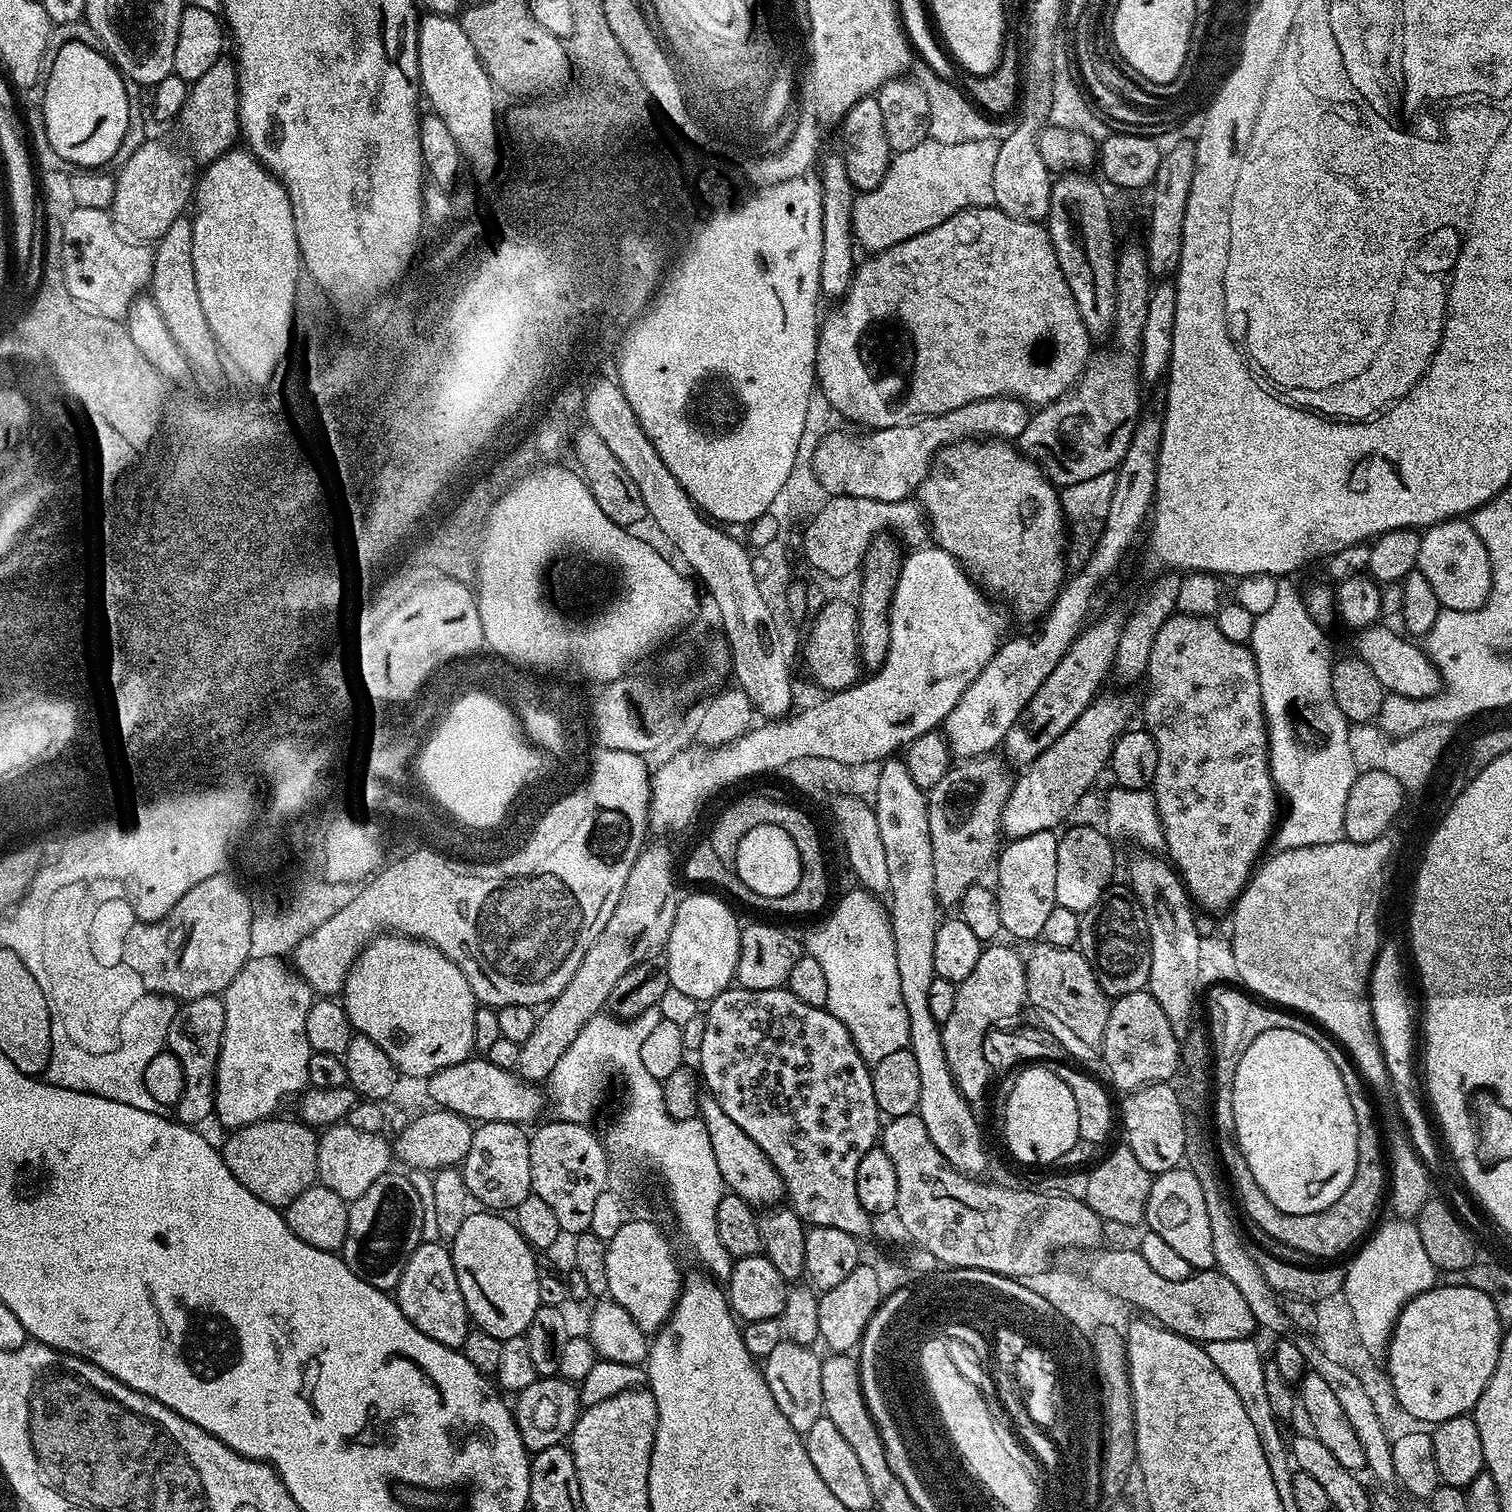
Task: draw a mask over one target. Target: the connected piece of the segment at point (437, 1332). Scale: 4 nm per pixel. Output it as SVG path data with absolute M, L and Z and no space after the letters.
M421 1242L410 1254L410 1262L406 1262L406 1270L402 1270L402 1278L394 1289L394 1299L402 1314L426 1338L434 1338L434 1342L442 1342L447 1348L459 1349L463 1345L470 1331L470 1317L458 1286L458 1274L454 1274L451 1251L443 1243Z

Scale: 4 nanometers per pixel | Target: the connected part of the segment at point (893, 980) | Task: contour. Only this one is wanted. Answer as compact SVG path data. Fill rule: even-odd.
M845 892L837 900L836 909L809 934L806 952L818 958L826 973L828 1012L850 1030L854 1046L871 1066L912 1042L898 979L898 958L894 958L892 922L885 905L883 908L873 893Z

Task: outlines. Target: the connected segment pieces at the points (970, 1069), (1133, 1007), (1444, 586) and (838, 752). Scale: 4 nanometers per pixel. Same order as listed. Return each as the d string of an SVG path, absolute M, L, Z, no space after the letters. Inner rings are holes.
M989 943L981 951L974 970L970 970L970 978L966 978L957 987L954 1014L946 1018L940 1029L950 1074L958 1090L973 1106L979 1106L983 1102L988 1084L992 1084L994 1080L988 1073L988 1068L984 1068L984 1056L980 1056L980 1032L984 1032L984 1024L988 1024L988 1020L1000 1020L1000 1016L1009 1020L1016 1008L1026 1008L1028 1004L1025 957L1000 943Z
M1147 990L1117 996L1111 1001L1103 1052L1104 1064L1112 1079L1111 1087L1121 1088L1124 1094L1147 1088L1149 1084L1171 1081L1171 1076L1181 1067L1180 1040L1166 1020L1162 1006L1158 1006L1158 1002Z
M1464 518L1444 520L1421 533L1416 570L1428 581L1441 607L1472 612L1485 604L1492 588L1492 571L1485 543Z
M921 546L903 557L896 589L892 595L892 609L888 612L890 622L890 646L883 649L884 665L872 677L861 679L851 688L825 695L813 708L803 709L794 721L777 724L753 732L739 744L721 745L710 749L706 746L691 746L676 752L660 769L651 773L652 797L648 807L648 827L653 833L664 836L667 832L684 832L692 819L705 807L709 792L727 784L745 772L770 768L782 764L792 756L811 753L833 762L872 764L895 757L899 750L927 732L935 732L954 710L958 698L970 686L978 674L994 658L1002 641L1008 620L995 608L997 605L982 591L979 584L964 571L964 565L946 550L938 546Z

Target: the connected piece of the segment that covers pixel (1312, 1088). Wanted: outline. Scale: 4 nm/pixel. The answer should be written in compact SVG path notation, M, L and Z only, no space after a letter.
M1268 1032L1268 1036L1260 1036L1252 1048L1248 1048L1248 1056L1244 1056L1244 1064L1240 1064L1240 1076L1236 1076L1236 1108L1234 1122L1236 1123L1236 1140L1240 1144L1242 1154L1246 1158L1246 1166L1250 1166L1250 1174L1254 1174L1254 1182L1270 1198L1270 1202L1278 1206L1286 1214L1314 1214L1326 1210L1342 1194L1354 1178L1357 1161L1358 1124L1352 1124L1352 1109L1348 1108L1348 1096L1344 1096L1344 1084L1340 1084L1340 1076L1336 1076L1336 1068L1328 1064L1328 1056L1312 1044L1312 1040L1304 1040L1304 1036L1296 1036L1296 1032Z

